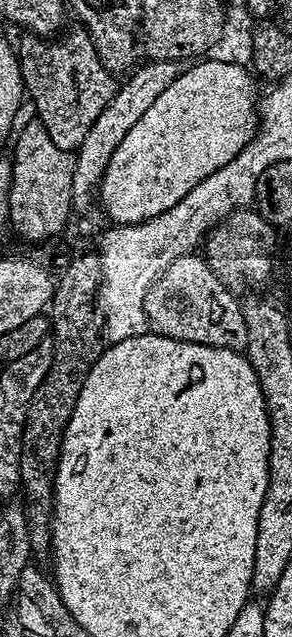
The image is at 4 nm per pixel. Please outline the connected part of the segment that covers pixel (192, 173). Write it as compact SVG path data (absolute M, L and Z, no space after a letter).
M199 60L184 69L175 77L173 84L153 100L145 116L125 132L125 140L117 144L117 152L109 160L99 181L97 202L103 205L103 210L112 219L112 223L120 226L133 226L136 222L144 222L153 216L161 216L177 200L181 200L205 176L217 172L237 152L241 152L251 140L257 129L257 94L251 83L252 75L247 66L237 64L215 63L208 60Z

